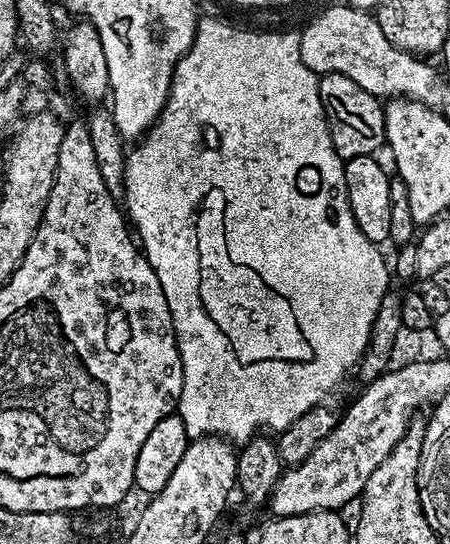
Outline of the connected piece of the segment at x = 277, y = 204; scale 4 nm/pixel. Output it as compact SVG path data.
M201 18L192 47L176 62L172 90L168 92L164 108L136 145L133 151L131 148L127 152L124 161L122 207L138 236L142 254L154 269L162 293L166 293L182 367L178 414L189 440L218 435L229 441L247 441L261 429L272 433L283 431L311 407L321 406L325 402L324 395L330 394L343 381L344 374L359 364L372 336L372 322L376 320L380 298L389 290L388 267L380 256L381 248L363 236L351 212L344 176L345 160L332 144L322 109L320 81L316 72L302 61L299 34L295 30L243 31L220 19Z

